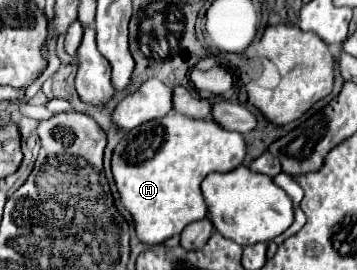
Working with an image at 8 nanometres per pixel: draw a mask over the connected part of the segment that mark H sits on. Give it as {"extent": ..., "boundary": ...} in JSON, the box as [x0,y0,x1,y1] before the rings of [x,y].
{"extent":[111,112,247,244],"boundary":[[[171,112],[133,128],[117,144],[111,160],[121,204],[131,212],[141,242],[161,244],[183,228],[207,216],[201,182],[211,172],[229,172],[243,164],[247,144],[243,134],[221,128],[213,118],[195,120]]]}

